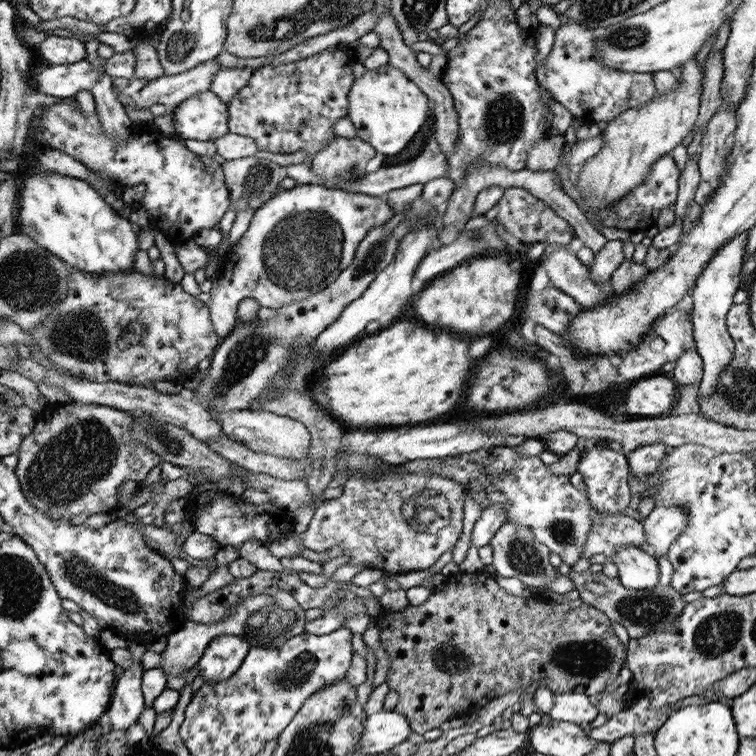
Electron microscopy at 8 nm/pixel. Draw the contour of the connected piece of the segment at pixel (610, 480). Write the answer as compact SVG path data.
M598 441L592 448L584 450L580 456L577 471L586 483L587 500L591 508L598 509L600 513L612 514L621 512L630 504L631 491L627 482L630 466L624 453L620 454L616 450L611 450L604 441Z

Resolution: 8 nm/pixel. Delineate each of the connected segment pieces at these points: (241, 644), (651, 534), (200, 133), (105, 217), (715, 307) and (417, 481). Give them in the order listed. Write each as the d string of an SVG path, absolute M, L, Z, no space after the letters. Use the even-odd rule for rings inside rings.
M230 634L208 642L208 648L198 661L198 672L204 684L228 680L242 666L251 647L248 641Z
M682 506L654 507L642 522L646 534L644 548L650 550L654 557L661 559L666 556L676 537L684 531L688 523L688 510Z
M211 90L186 98L170 111L176 116L174 127L180 139L214 141L228 134L228 104Z
M26 166L26 169L28 173L20 176L18 198L18 224L24 234L31 236L42 248L54 253L72 268L100 275L134 269L134 259L138 253L138 236L132 224L108 206L109 200L100 196L88 181L30 166Z
M747 232L728 240L728 244L720 246L716 256L708 260L708 266L700 272L696 286L691 290L690 296L693 298L692 323L695 329L695 346L703 359L703 378L700 382L701 388L697 397L698 406L702 398L707 398L718 384L719 372L724 370L731 363L735 352L735 343L728 333L726 317L732 304L734 304L734 294L742 288L743 282L740 282L740 270L743 262L747 259L746 243L748 242Z
M389 473L384 474L384 478L376 478L376 480L364 480L360 478L360 474L356 476L350 476L343 486L343 493L339 498L326 499L324 503L320 503L320 506L314 512L314 518L310 520L308 528L304 530L304 533L300 534L301 542L308 550L314 550L314 552L325 552L334 548L334 546L340 546L344 556L348 556L346 564L360 564L365 569L371 568L378 574L402 574L406 572L412 572L416 570L426 570L430 566L434 566L434 562L444 554L448 552L450 548L454 548L454 544L460 540L462 536L462 528L464 528L464 492L465 488L460 482L454 482L444 478L442 476L424 476L424 474L407 474L407 473Z

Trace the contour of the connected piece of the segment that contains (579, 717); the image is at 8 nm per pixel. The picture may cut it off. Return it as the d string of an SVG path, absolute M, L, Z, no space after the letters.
M580 693L556 695L549 713L553 720L563 720L578 725L592 722L598 714L598 707L592 697Z

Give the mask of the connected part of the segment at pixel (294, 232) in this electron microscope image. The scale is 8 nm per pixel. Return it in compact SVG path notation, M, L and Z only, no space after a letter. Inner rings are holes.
M299 185L284 191L277 191L262 207L255 210L248 230L230 247L223 264L216 272L208 308L212 308L212 321L215 332L228 336L238 323L237 305L244 298L254 298L264 308L282 308L294 302L308 299L308 296L327 288L355 260L360 242L366 238L374 226L385 224L392 218L393 210L384 197L348 192L344 188L326 187L326 185Z

